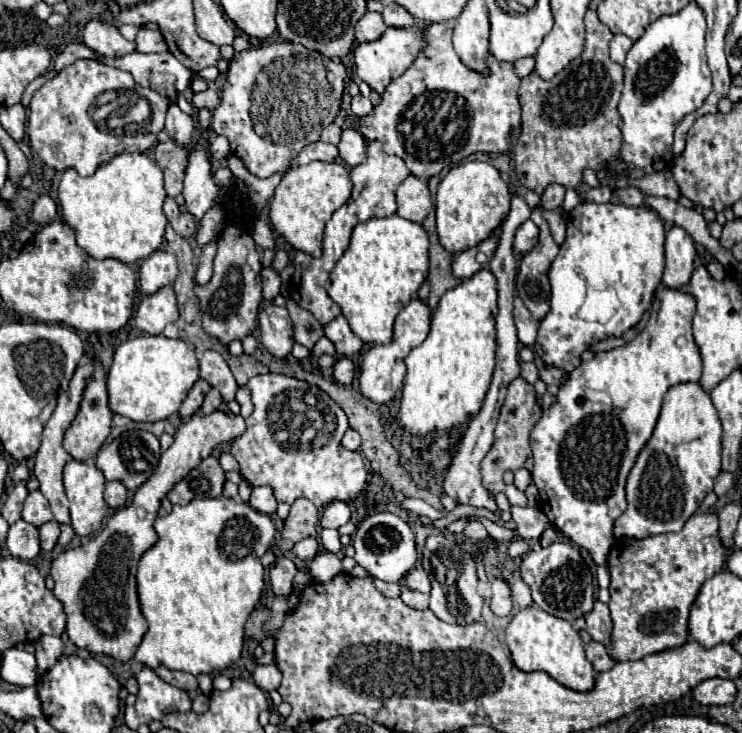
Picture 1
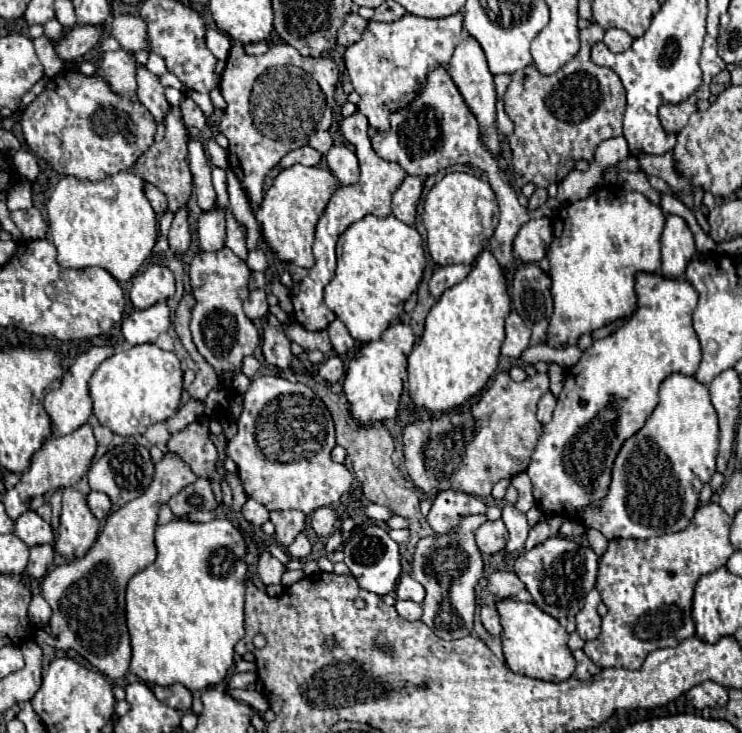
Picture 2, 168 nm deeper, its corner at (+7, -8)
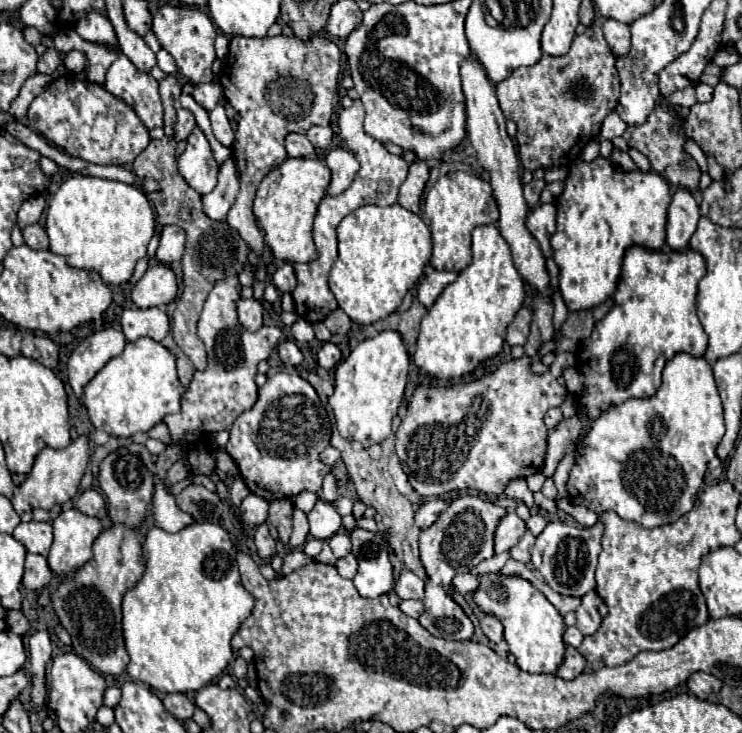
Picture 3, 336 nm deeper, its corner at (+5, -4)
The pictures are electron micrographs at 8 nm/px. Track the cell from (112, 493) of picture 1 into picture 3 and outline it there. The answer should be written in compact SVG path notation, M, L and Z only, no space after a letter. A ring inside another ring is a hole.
M87 489L79 495L77 499L77 509L83 513L83 515L89 515L89 517L97 517L97 519L103 519L107 515L107 507L105 507L105 499L99 491L95 489Z

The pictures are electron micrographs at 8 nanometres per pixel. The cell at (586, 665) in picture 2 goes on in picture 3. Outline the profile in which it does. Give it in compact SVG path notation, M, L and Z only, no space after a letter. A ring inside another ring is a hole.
M567 647L563 663L555 671L555 675L561 679L575 679L577 675L583 673L583 669L585 669L585 659L579 655L579 651L575 647Z

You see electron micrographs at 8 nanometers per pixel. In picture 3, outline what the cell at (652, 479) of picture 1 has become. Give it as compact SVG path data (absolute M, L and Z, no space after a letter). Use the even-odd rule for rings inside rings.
M677 353L671 361L667 361L661 387L655 395L611 405L591 423L589 433L581 437L577 459L569 471L569 499L597 515L613 509L619 517L637 521L643 527L661 527L665 523L673 523L693 509L697 491L703 485L707 463L715 457L715 449L723 435L723 405L711 365L705 357Z

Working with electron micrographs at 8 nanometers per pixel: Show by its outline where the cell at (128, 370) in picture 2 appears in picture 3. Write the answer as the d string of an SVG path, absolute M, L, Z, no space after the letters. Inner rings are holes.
M149 337L127 341L123 353L111 359L83 389L83 405L91 425L113 437L133 437L139 431L149 431L161 423L165 415L179 411L179 399L181 389L175 357Z

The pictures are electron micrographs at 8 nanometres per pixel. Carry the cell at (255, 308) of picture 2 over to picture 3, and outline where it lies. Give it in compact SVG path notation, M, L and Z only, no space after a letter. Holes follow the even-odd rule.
M239 299L237 301L237 317L239 323L247 331L257 331L263 325L263 307L257 299Z

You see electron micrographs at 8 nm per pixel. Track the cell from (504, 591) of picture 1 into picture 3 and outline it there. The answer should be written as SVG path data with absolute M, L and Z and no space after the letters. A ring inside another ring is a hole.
M483 615L481 617L481 629L485 633L485 637L491 641L491 643L499 643L503 639L503 625L499 619L491 617L491 615Z

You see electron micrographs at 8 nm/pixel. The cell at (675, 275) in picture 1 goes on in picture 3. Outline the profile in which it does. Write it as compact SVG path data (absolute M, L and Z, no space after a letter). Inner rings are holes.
M679 187L667 213L667 245L675 251L687 249L689 239L697 229L699 217L701 213L695 195L689 189Z

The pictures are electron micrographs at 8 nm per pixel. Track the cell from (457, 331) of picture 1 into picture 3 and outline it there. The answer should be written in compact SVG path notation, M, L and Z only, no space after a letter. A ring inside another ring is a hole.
M495 223L473 231L473 261L457 279L443 289L421 321L413 361L423 371L441 379L457 379L475 371L483 361L497 355L505 343L507 325L521 309L525 283L517 273L511 251Z

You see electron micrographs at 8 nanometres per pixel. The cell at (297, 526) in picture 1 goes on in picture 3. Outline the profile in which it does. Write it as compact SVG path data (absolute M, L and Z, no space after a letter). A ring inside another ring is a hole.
M291 499L271 501L271 519L267 523L277 527L281 543L289 543L291 537L291 511L293 511Z

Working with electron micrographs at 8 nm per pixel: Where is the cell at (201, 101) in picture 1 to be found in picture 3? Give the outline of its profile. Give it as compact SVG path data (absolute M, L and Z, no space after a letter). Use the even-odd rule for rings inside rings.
M179 109L179 111L177 111L177 119L175 119L175 133L173 133L173 139L175 139L175 141L187 139L189 133L193 131L193 127L195 127L195 117L191 115L191 111Z

